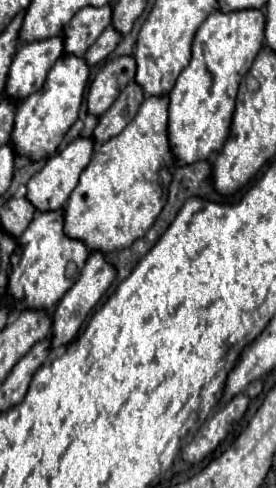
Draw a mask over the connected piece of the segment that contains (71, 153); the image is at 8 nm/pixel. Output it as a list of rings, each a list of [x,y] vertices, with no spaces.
[[[78,136],[76,140],[72,140],[62,152],[54,154],[52,158],[48,158],[48,162],[44,164],[44,168],[34,174],[28,182],[28,192],[26,198],[36,206],[38,212],[46,212],[46,210],[60,210],[62,206],[66,206],[72,190],[78,184],[78,178],[82,174],[82,170],[88,166],[88,162],[92,160],[94,154],[94,138],[92,136]]]

